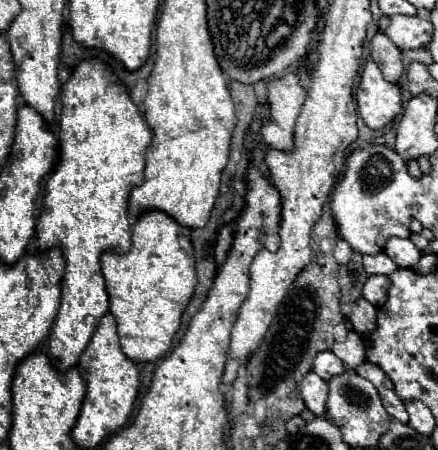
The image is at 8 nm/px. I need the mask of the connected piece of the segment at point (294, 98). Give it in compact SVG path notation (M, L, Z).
M292 71L278 79L270 79L266 85L272 121L266 123L260 133L266 145L288 151L294 145L294 123L306 99L306 91Z

